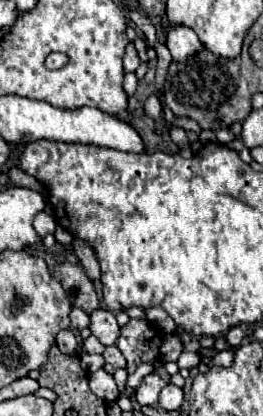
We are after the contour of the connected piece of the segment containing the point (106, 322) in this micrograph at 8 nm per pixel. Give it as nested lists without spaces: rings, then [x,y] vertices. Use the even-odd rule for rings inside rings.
[[[103,308],[93,310],[89,330],[91,330],[91,334],[95,338],[99,338],[99,342],[103,346],[115,344],[117,338],[119,338],[119,324],[117,324],[117,320],[115,320],[111,310],[103,310]]]

